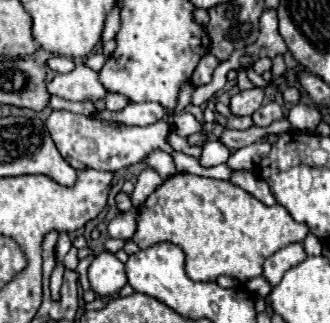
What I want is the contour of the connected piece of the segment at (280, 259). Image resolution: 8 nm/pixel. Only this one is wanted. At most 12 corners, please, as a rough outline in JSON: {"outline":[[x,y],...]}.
{"outline":[[302,244],[280,248],[264,262],[264,278],[276,286],[284,272],[306,260]]}

